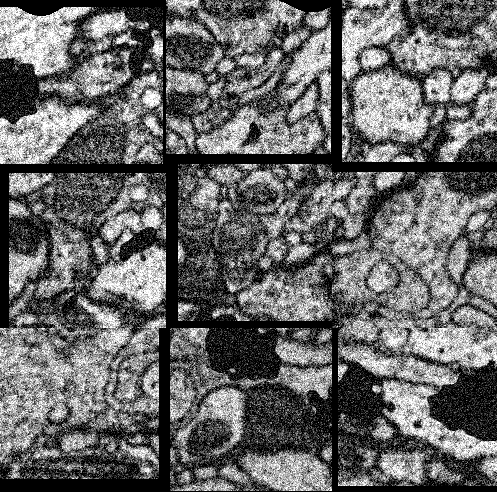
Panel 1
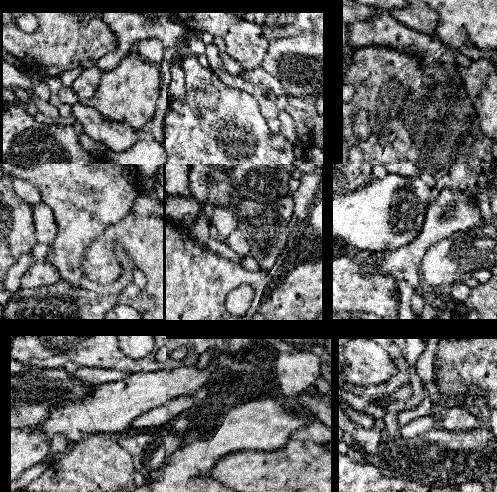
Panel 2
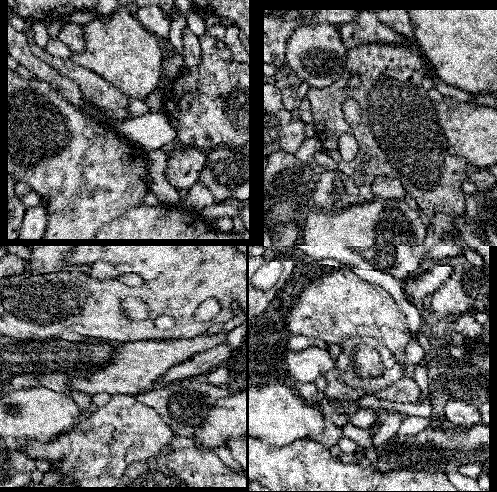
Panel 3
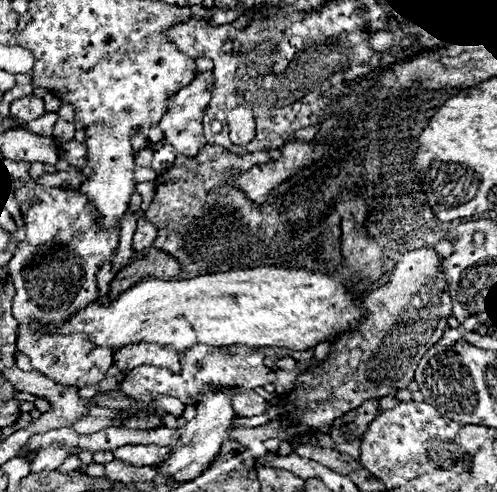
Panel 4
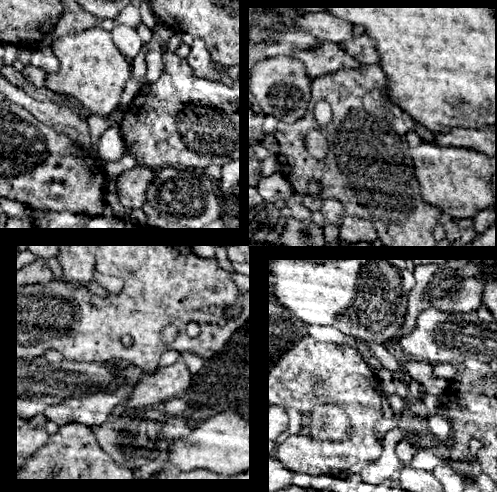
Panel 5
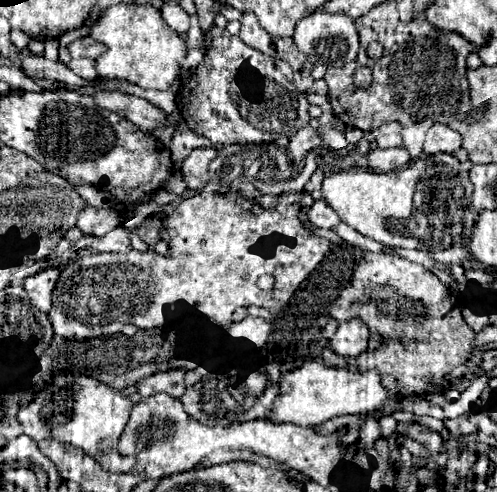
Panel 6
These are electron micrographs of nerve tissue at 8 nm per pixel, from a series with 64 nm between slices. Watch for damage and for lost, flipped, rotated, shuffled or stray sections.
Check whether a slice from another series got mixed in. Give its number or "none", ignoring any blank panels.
4

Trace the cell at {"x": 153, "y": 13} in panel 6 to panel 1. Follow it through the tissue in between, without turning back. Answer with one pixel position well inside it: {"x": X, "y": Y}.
{"x": 387, "y": 105}

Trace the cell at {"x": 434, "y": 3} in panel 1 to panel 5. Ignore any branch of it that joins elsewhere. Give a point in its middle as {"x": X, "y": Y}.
{"x": 14, "y": 6}

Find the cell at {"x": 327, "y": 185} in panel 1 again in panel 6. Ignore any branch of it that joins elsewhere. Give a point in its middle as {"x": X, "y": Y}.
{"x": 196, "y": 169}

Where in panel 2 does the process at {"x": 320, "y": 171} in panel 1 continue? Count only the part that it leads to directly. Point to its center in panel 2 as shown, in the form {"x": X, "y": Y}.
{"x": 147, "y": 164}

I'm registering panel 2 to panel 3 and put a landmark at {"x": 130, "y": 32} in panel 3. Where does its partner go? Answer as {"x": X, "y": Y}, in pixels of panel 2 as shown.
{"x": 133, "y": 65}

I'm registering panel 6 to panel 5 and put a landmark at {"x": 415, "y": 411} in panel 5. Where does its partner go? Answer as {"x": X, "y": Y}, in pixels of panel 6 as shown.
{"x": 493, "y": 323}

